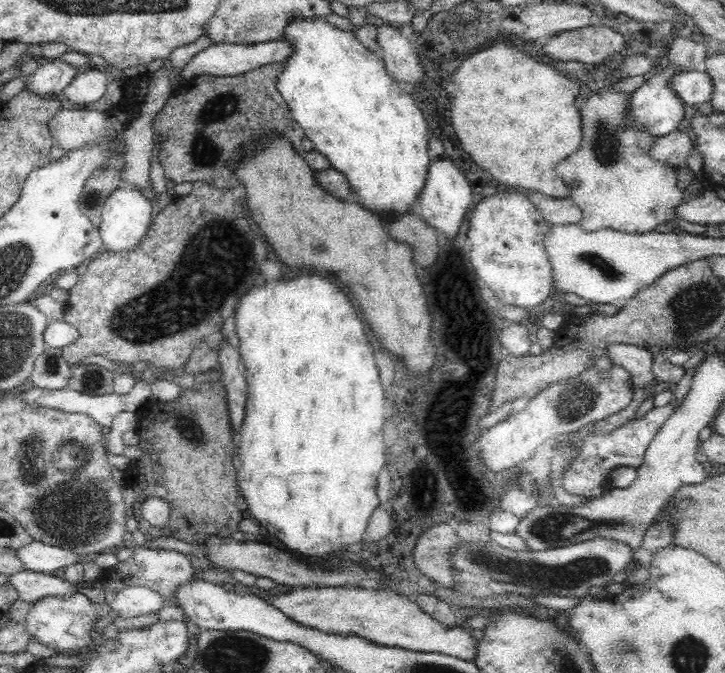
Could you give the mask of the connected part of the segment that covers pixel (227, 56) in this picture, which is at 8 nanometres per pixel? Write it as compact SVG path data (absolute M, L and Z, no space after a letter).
M284 40L252 44L251 47L237 46L236 44L213 44L206 50L202 50L195 58L192 58L192 61L182 71L181 77L183 81L186 81L204 74L237 76L266 64L286 62L294 52L293 48Z

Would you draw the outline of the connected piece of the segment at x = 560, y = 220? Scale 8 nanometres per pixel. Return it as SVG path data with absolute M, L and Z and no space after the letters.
M528 189L522 195L530 199L532 206L536 207L550 225L579 224L581 220L580 208L569 196L563 199L554 198Z

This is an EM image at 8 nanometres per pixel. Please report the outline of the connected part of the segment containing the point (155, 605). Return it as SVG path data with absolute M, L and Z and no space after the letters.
M142 585L123 586L116 594L109 597L109 601L112 614L122 618L156 614L166 604L160 594Z

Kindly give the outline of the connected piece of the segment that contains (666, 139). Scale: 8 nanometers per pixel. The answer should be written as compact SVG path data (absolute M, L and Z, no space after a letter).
M677 129L668 134L658 137L654 148L652 148L652 155L660 161L667 161L668 164L674 165L678 168L684 165L687 156L692 152L692 139L684 131Z

